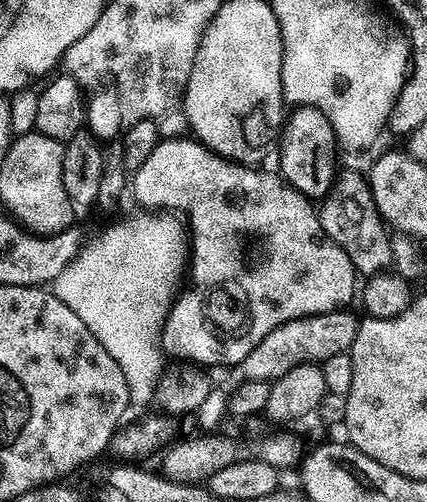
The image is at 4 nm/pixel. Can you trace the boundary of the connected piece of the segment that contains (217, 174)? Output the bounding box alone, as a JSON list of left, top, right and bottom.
[133,138,357,366]

